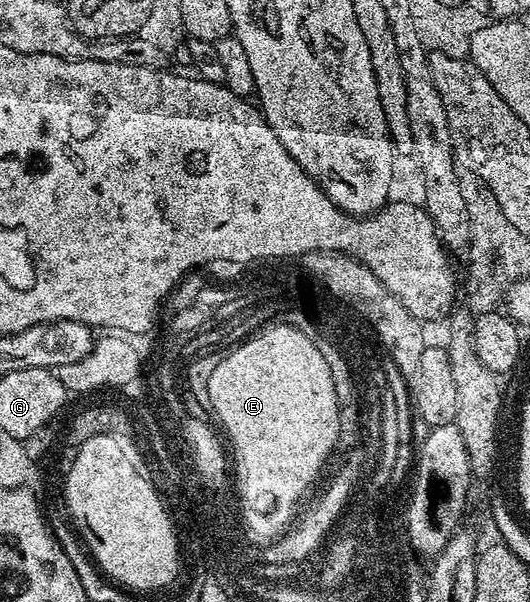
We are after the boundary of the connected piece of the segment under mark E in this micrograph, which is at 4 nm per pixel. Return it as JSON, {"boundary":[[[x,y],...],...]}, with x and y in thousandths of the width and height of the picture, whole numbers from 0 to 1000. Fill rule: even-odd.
{"boundary":[[[560,540],[515,542],[425,590],[392,636],[392,674],[419,699],[417,713],[428,714],[449,739],[455,819],[468,832],[472,869],[485,880],[500,874],[532,884],[543,874],[540,860],[553,862],[564,852],[562,832],[598,804],[630,739],[640,739],[643,691],[626,618],[596,571]]]}

